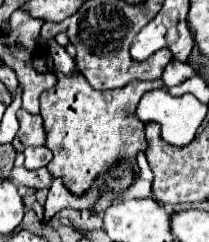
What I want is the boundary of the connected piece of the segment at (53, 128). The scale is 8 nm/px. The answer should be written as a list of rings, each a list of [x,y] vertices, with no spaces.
[[[59,74],[57,78],[59,82],[55,84],[55,88],[41,94],[41,118],[43,118],[43,130],[45,130],[45,146],[53,152],[53,160],[47,164],[49,172],[55,178],[63,178],[65,186],[73,194],[83,194],[89,186],[101,186],[101,182],[97,182],[97,174],[105,170],[105,166],[109,166],[109,162],[115,162],[117,158],[129,158],[133,162],[133,168],[139,172],[135,164],[135,156],[137,152],[147,148],[147,142],[145,142],[143,122],[135,118],[135,108],[137,108],[141,94],[153,88],[161,88],[163,82],[161,80],[129,82],[121,88],[113,88],[111,92],[103,92],[103,90],[95,90],[81,74],[73,74],[73,76]]]

